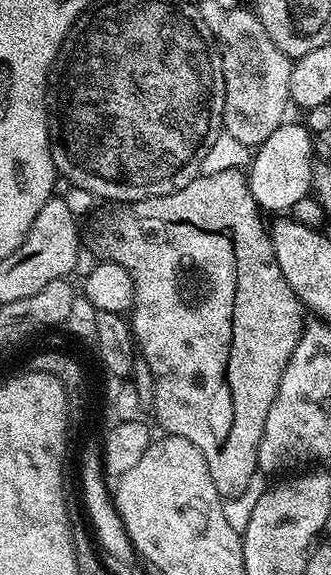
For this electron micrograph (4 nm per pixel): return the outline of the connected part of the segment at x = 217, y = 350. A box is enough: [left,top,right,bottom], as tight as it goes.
[85,170,305,500]

